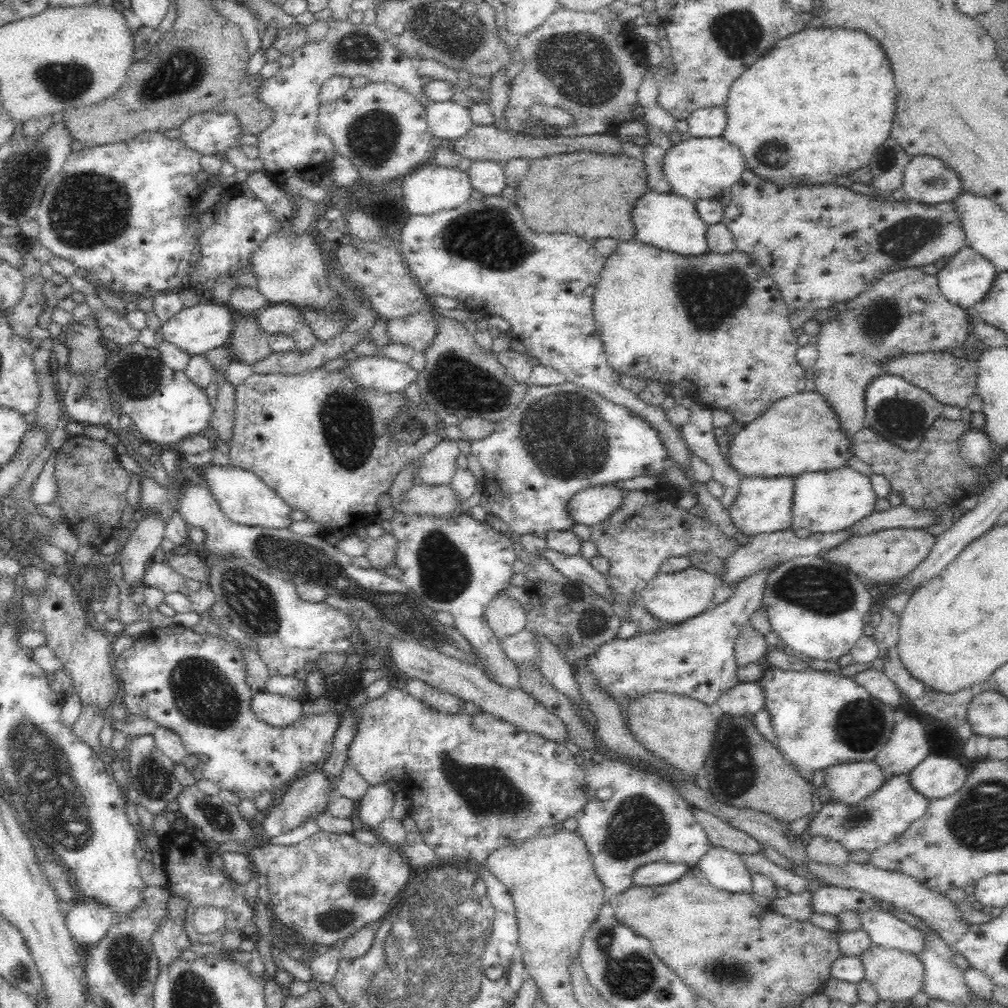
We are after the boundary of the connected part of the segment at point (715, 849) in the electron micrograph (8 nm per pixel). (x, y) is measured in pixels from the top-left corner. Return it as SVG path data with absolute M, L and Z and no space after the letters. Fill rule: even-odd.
M714 845L697 864L710 885L731 893L752 892L752 879L737 852Z

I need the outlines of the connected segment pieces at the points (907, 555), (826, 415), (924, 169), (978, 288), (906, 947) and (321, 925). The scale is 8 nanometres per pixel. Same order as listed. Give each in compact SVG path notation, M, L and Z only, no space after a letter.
M890 528L850 538L838 547L818 552L818 557L826 559L834 566L846 567L850 573L858 575L866 586L874 586L910 574L930 554L935 542L934 536L921 529Z
M802 391L777 400L756 420L740 425L740 428L728 441L728 465L740 476L746 478L794 478L806 472L821 472L847 466L852 456L851 437L840 431L838 419L826 399L816 391Z
M930 156L911 157L901 189L905 198L927 205L951 202L962 190L958 173Z
M964 246L950 256L950 261L935 276L946 300L971 310L990 290L995 267L972 247Z
M866 909L858 915L862 929L869 934L871 943L882 948L908 952L922 960L926 952L924 931L913 928L882 909Z
M318 831L310 838L307 838L298 844L293 844L292 846L282 846L270 842L269 844L260 847L254 846L253 850L250 852L249 858L253 863L254 870L257 874L266 875L267 890L269 892L269 902L267 905L270 908L270 914L273 917L274 922L276 924L284 924L284 926L296 930L298 934L302 934L302 938L304 938L306 943L313 943L314 945L321 946L323 949L333 946L340 939L346 939L346 936L354 934L354 932L360 930L364 924L380 921L386 917L390 912L390 908L400 895L400 892L405 888L413 873L416 872L408 865L400 848L389 845L380 838L377 838L374 845L370 846L362 844L354 837L353 833L334 834L327 833L326 831Z

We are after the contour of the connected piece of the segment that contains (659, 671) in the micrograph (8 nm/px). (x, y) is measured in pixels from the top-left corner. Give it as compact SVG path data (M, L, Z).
M770 568L763 569L757 573L742 579L733 590L732 596L721 604L711 606L699 616L694 616L681 623L670 623L661 625L656 630L640 630L630 638L613 638L608 642L598 646L594 654L587 656L586 669L594 673L596 685L606 691L614 703L618 703L618 711L622 715L624 727L630 730L628 711L632 701L638 697L649 695L653 692L666 692L680 695L697 701L702 701L709 707L714 707L715 700L726 691L734 688L734 685L740 683L737 674L735 661L735 642L741 633L742 628L749 622L749 618L756 614L760 607L766 576Z

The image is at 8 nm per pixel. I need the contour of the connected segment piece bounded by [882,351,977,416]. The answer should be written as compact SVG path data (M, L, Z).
M941 351L902 352L888 358L882 367L884 372L901 376L914 386L928 391L942 404L959 407L967 416L967 402L974 395L976 387L976 360L955 357Z

